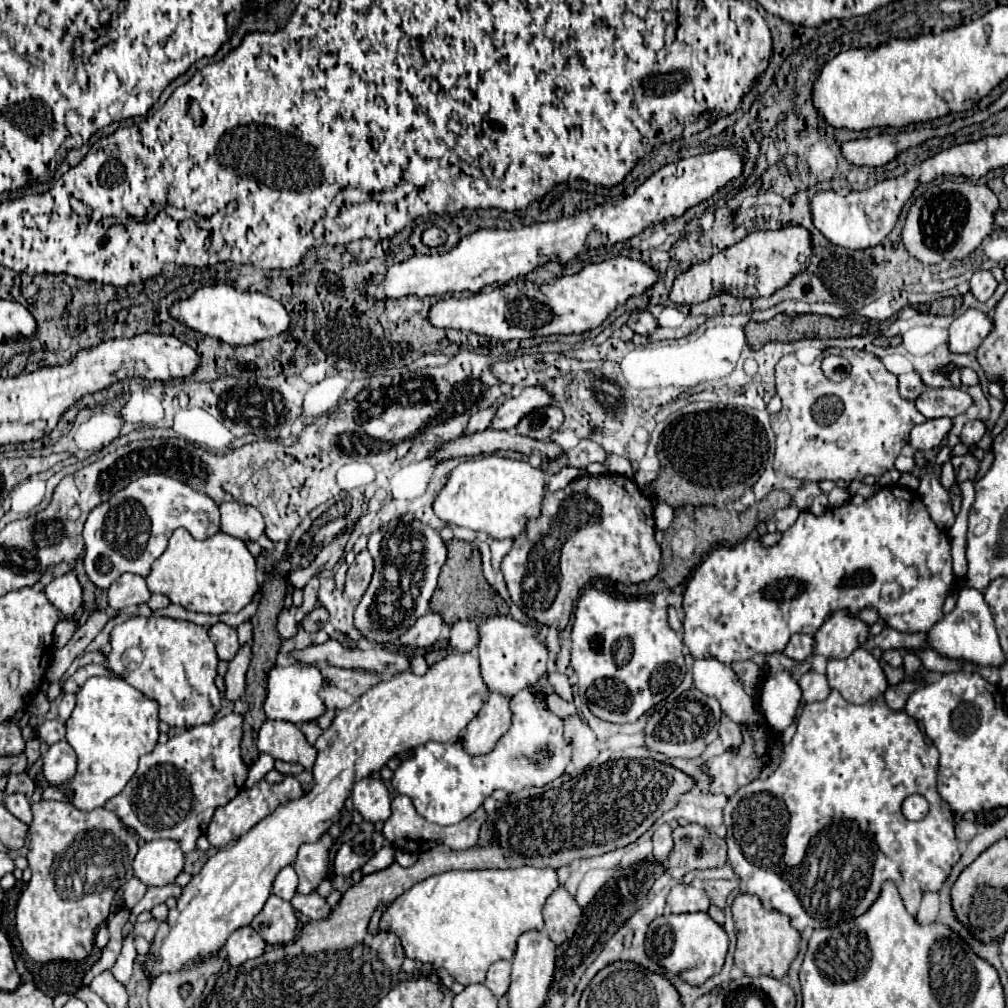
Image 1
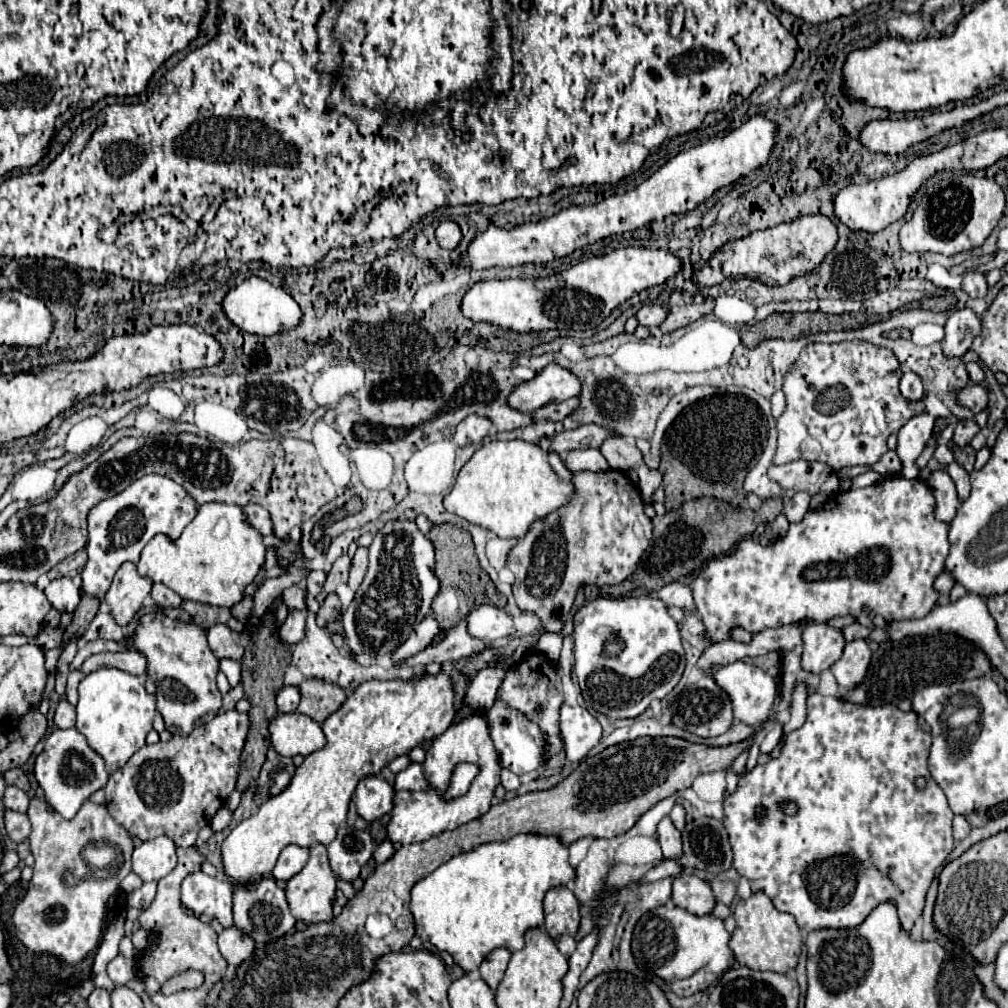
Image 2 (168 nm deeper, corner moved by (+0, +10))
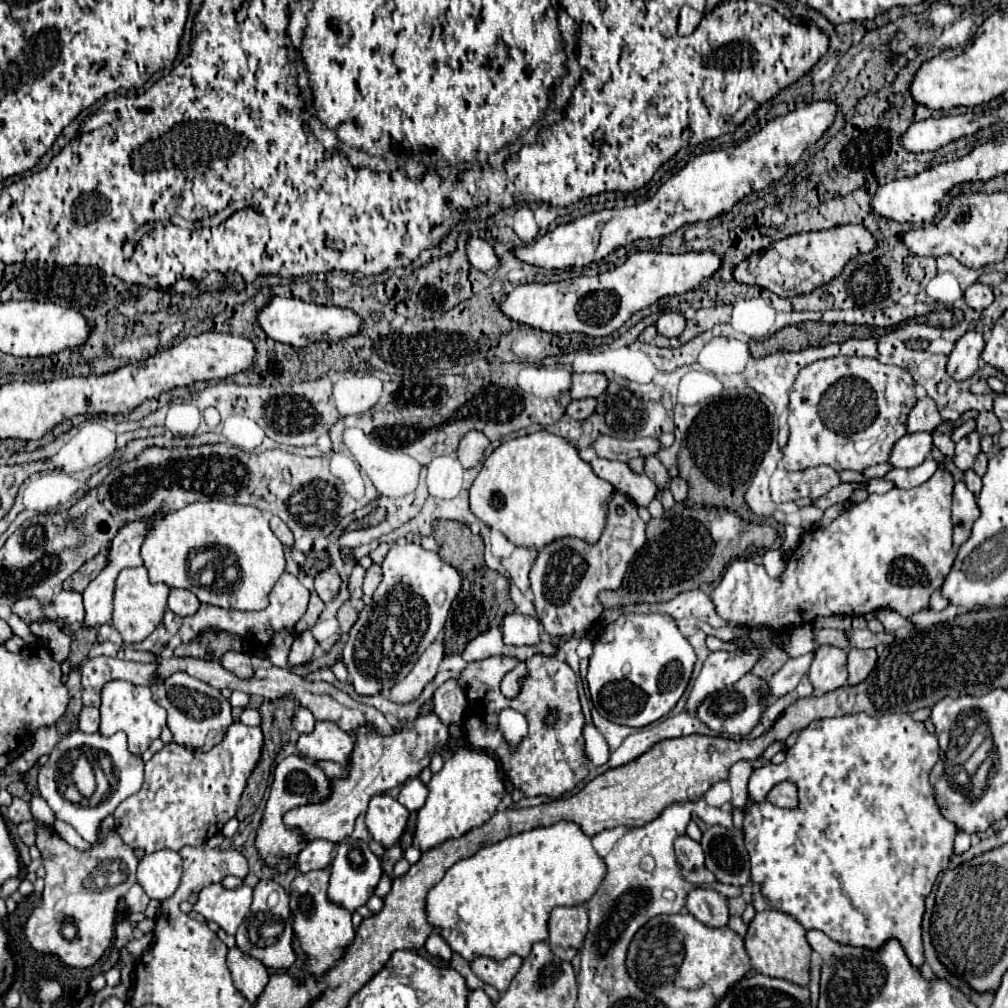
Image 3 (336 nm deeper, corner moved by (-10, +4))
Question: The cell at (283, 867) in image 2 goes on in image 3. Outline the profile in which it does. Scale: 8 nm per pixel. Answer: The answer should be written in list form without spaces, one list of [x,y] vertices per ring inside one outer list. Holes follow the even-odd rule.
[[[312,840],[300,854],[296,866],[300,872],[310,872],[310,870],[324,870],[332,862],[332,850],[336,844],[330,840]]]

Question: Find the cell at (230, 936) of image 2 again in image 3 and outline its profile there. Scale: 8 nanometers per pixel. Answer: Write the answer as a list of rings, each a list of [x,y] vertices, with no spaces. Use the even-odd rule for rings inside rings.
[[[232,948],[228,952],[226,964],[236,988],[250,1004],[256,1004],[258,996],[268,984],[268,970],[258,960],[246,956],[240,948]]]

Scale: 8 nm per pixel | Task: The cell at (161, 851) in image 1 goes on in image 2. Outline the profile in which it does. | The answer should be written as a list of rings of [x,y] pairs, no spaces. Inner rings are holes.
[[[158,836],[134,848],[132,870],[144,880],[160,880],[176,866],[176,844],[168,836]]]

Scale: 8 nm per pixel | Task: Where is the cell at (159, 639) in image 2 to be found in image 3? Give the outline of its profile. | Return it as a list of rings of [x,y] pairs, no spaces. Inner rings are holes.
[[[185,672],[172,674],[168,680],[152,688],[152,698],[168,712],[168,728],[174,736],[174,742],[188,748],[204,748],[210,732],[218,732],[220,740],[224,732],[234,722],[230,702],[220,694],[220,690],[196,680]]]

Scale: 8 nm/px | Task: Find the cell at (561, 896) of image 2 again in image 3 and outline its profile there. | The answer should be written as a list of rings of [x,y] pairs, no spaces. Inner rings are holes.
[[[558,906],[548,920],[548,944],[562,960],[572,960],[588,932],[588,914],[584,906]]]

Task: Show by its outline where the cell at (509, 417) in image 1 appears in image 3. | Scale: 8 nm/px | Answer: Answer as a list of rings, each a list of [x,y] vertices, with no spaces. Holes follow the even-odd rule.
[[[574,374],[572,376],[572,388],[570,388],[570,396],[574,400],[580,400],[580,398],[598,398],[608,386],[608,378],[604,374]]]

